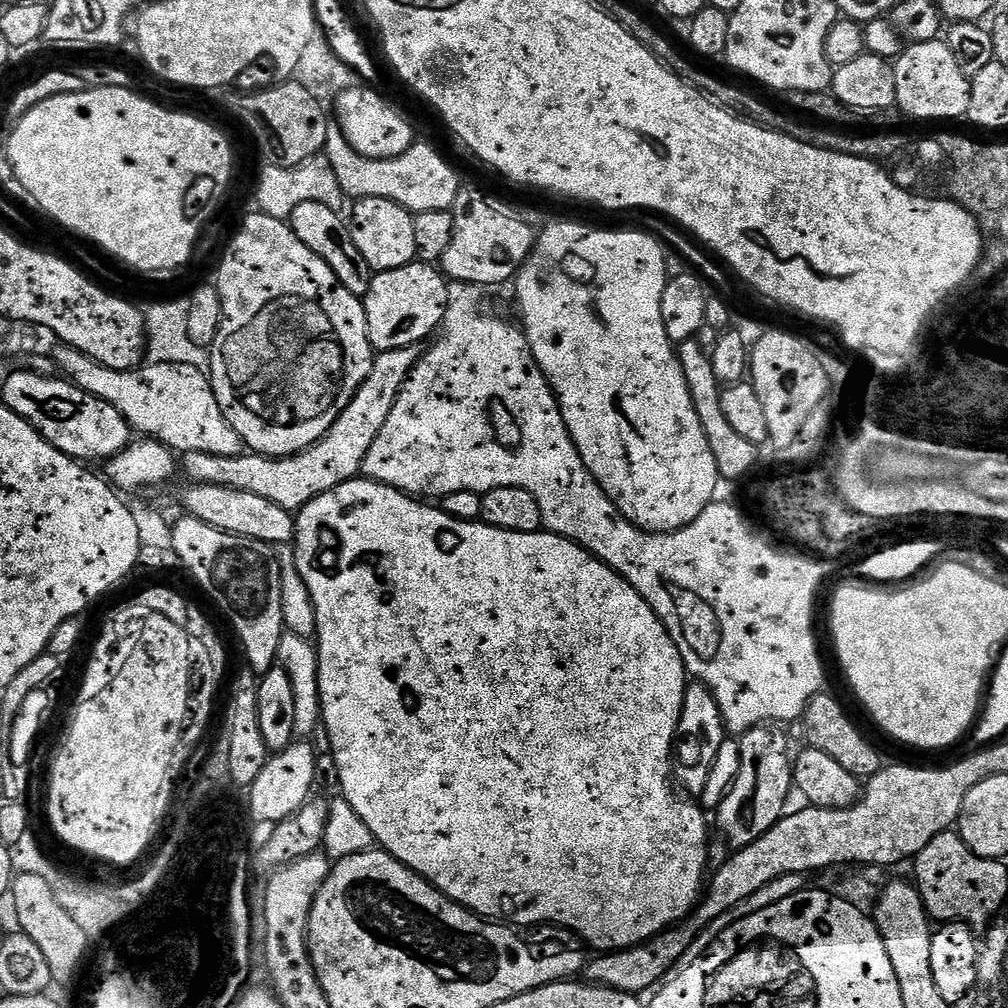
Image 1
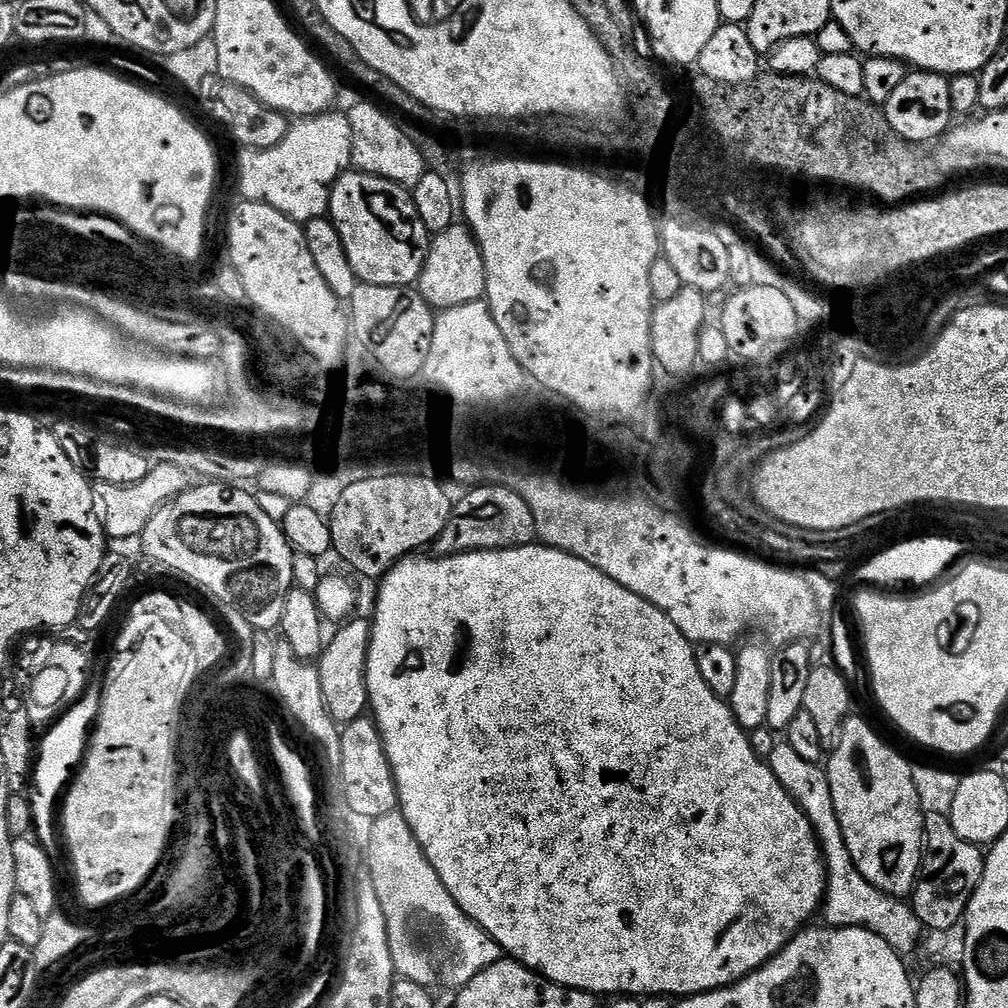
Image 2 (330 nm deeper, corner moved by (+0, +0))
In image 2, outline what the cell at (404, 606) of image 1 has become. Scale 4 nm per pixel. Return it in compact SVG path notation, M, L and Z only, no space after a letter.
M543 542L524 544L520 548L460 552L457 556L424 555L428 554L411 554L396 561L379 581L376 613L370 616L368 654L364 658L364 689L368 692L371 719L375 720L376 728L380 731L380 743L384 745L388 766L396 783L398 811L406 818L430 866L434 866L438 878L442 878L442 886L446 886L450 898L458 902L458 906L478 927L489 932L511 959L550 978L550 982L558 982L567 988L594 992L600 998L687 998L703 992L713 992L715 988L725 988L728 984L736 983L740 977L749 976L785 948L795 938L796 933L811 921L808 919L815 912L817 915L821 911L824 903L826 873L824 855L820 853L820 841L816 839L816 832L806 814L796 805L794 798L786 794L782 782L774 778L767 759L752 749L752 744L748 741L749 733L734 718L729 701L716 696L714 690L706 686L702 673L698 671L696 649L692 641L684 637L682 630L678 630L674 622L670 622L668 613L658 610L658 606L646 602L626 586L614 582L614 578L590 566L590 562L582 562L582 558L557 548L550 548Z

